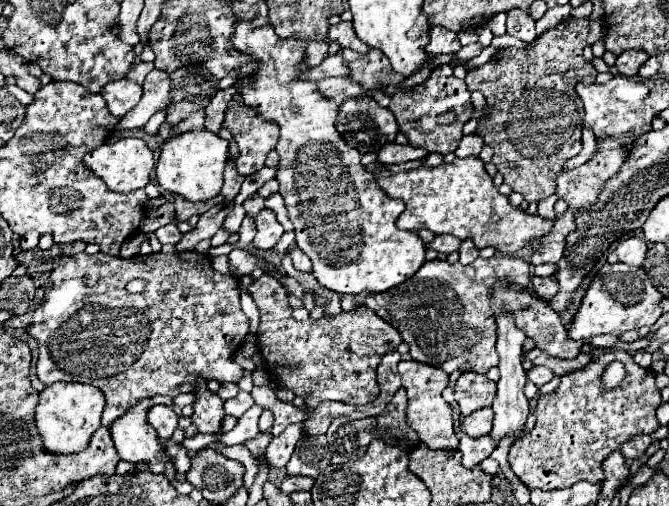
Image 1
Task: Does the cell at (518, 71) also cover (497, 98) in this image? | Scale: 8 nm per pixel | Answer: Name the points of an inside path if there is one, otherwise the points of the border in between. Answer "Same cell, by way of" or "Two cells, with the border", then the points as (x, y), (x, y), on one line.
Same cell, by way of (502, 81)

